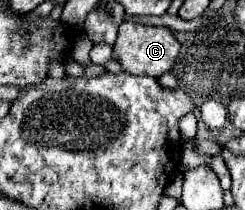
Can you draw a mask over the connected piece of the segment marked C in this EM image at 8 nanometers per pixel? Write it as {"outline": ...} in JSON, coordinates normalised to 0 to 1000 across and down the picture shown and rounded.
{"outline":[[[506,105],[482,152],[482,190],[465,210],[465,276],[498,305],[506,343],[555,352],[555,362],[661,362],[669,343],[694,343],[718,305],[735,248],[735,200],[710,181],[702,143],[678,124],[612,124],[571,105]]]}

